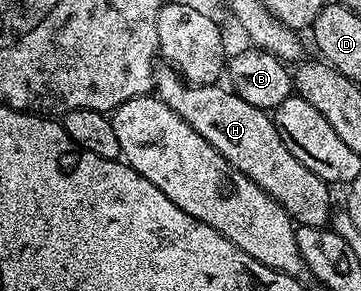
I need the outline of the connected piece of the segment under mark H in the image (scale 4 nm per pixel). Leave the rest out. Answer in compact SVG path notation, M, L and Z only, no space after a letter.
M169 64L159 65L154 72L153 93L168 104L180 120L192 124L192 128L196 128L196 132L200 132L200 136L224 156L231 170L238 170L264 188L266 195L276 200L298 226L326 226L332 214L331 187L288 152L284 140L280 140L273 117L267 111L248 104L248 100L235 94L233 89L223 86L193 86Z

